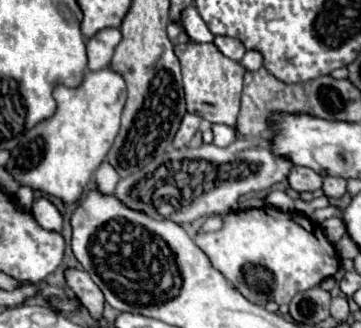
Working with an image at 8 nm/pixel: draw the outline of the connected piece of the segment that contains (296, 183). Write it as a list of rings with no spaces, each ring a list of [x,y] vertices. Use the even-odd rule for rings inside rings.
[[[292,167],[290,175],[288,175],[288,183],[294,191],[304,193],[304,191],[316,191],[322,187],[322,175],[318,175],[316,171],[308,169],[308,167]]]

